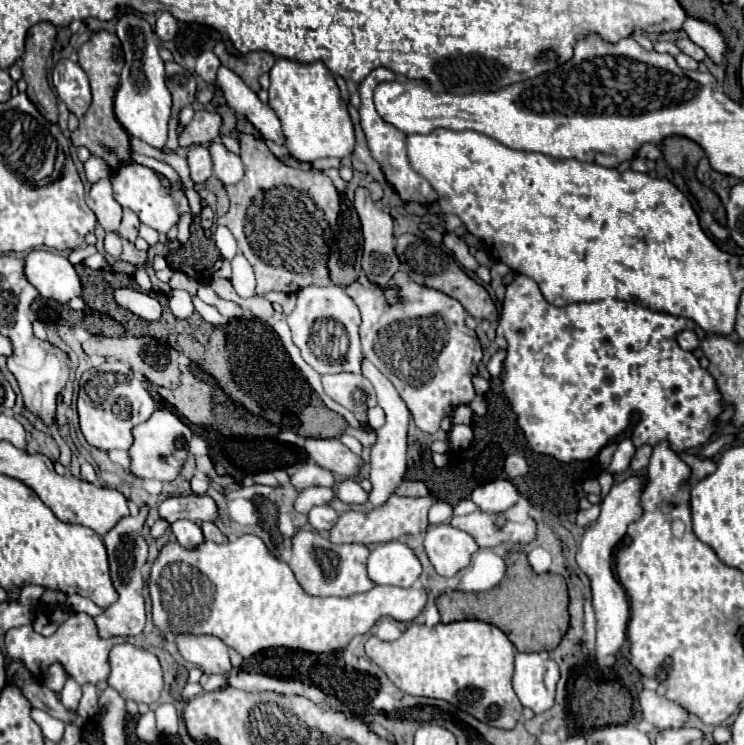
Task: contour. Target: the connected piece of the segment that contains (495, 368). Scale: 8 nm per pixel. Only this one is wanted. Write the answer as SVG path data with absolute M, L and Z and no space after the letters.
M497 351L497 353L491 357L491 361L487 363L487 369L489 369L491 377L499 377L499 375L501 375L501 371L503 371L503 359L505 359L505 353L503 353L503 351Z

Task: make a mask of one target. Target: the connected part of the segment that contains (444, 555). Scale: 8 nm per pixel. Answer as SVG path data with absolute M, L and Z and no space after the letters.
M449 523L429 527L423 547L435 571L443 577L453 577L457 571L465 569L471 561L471 555L479 549L471 535L453 529Z

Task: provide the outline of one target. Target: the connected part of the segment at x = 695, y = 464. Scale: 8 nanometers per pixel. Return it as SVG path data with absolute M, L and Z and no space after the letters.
M687 455L685 463L691 467L691 477L689 477L689 485L693 485L697 479L703 479L707 475L711 475L715 471L715 461L713 459L703 459L699 455Z

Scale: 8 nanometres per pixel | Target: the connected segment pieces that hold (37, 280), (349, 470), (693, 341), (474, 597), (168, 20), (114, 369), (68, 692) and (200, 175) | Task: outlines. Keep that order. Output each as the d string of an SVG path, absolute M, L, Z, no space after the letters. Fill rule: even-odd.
M33 249L23 259L23 263L25 263L25 277L39 291L41 297L55 299L59 303L69 303L71 297L77 297L81 293L81 281L79 281L73 265L69 263L69 259L65 255L51 253L51 251L45 251L45 249Z
M305 439L309 459L341 477L355 477L361 467L361 457L351 453L339 439Z
M685 329L685 331L681 331L681 333L677 335L677 343L679 343L679 347L681 347L681 349L685 349L685 351L693 351L693 349L697 349L699 339L697 339L695 331Z
M511 551L505 555L505 577L503 581L489 589L479 593L459 593L449 591L437 599L437 609L443 623L463 621L463 619L479 619L485 623L491 623L499 627L517 647L517 651L551 651L559 645L563 633L567 631L569 613L567 613L567 585L561 575L553 573L541 573L537 575L529 563L525 553ZM529 611L529 615L527 615Z
M159 13L157 23L155 23L155 33L161 41L173 41L177 35L177 19L171 13Z
M105 361L99 367L93 367L83 373L79 381L79 425L81 433L89 445L111 451L111 449L129 449L133 443L133 427L147 421L155 411L155 401L143 383L133 375L131 367L121 361Z
M67 677L65 687L63 687L63 691L61 691L61 703L63 703L67 709L77 709L79 699L81 699L81 685L77 685L75 679Z
M193 145L187 153L187 161L189 161L191 177L193 177L195 183L205 183L211 177L213 161L211 161L211 153L209 153L207 147Z

